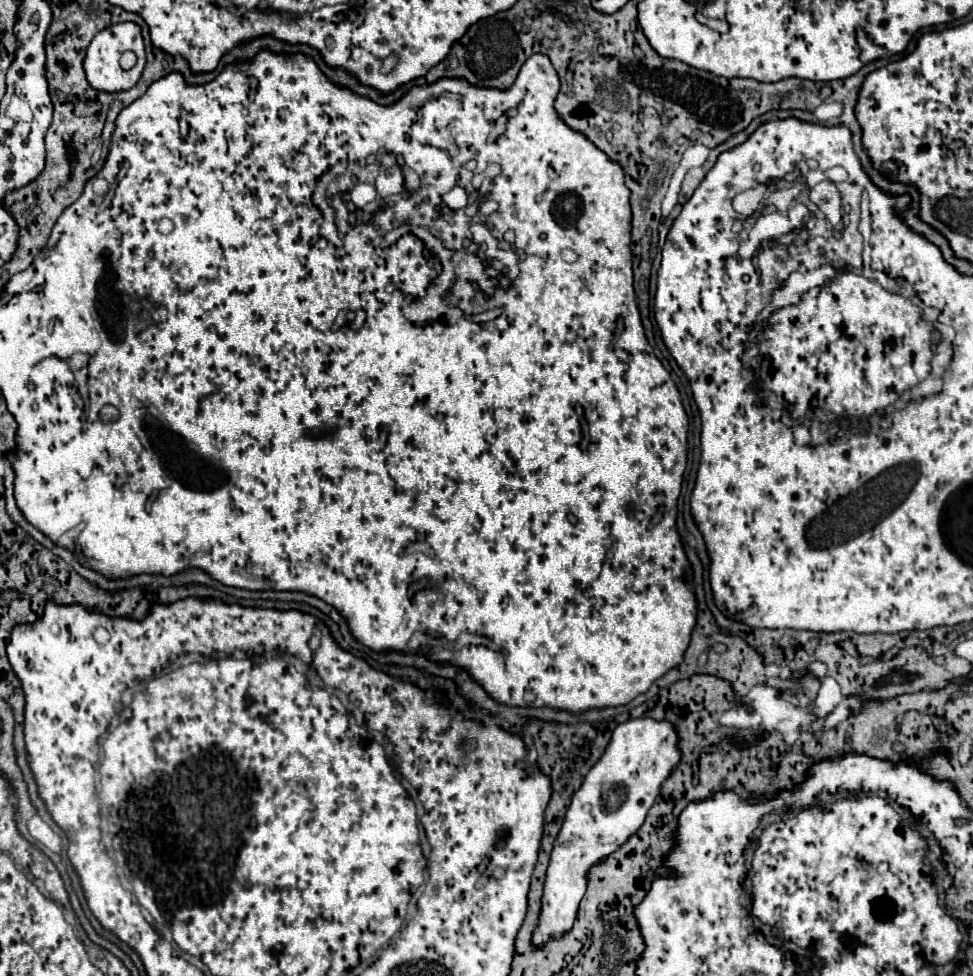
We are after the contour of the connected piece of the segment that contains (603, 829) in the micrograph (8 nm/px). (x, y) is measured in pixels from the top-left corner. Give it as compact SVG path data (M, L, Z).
M635 718L613 730L603 756L587 772L581 788L573 794L573 802L553 844L541 898L539 924L533 932L535 948L543 948L547 942L573 928L579 902L587 892L589 870L607 860L609 854L617 852L641 828L663 782L671 776L679 762L679 734L667 720Z

